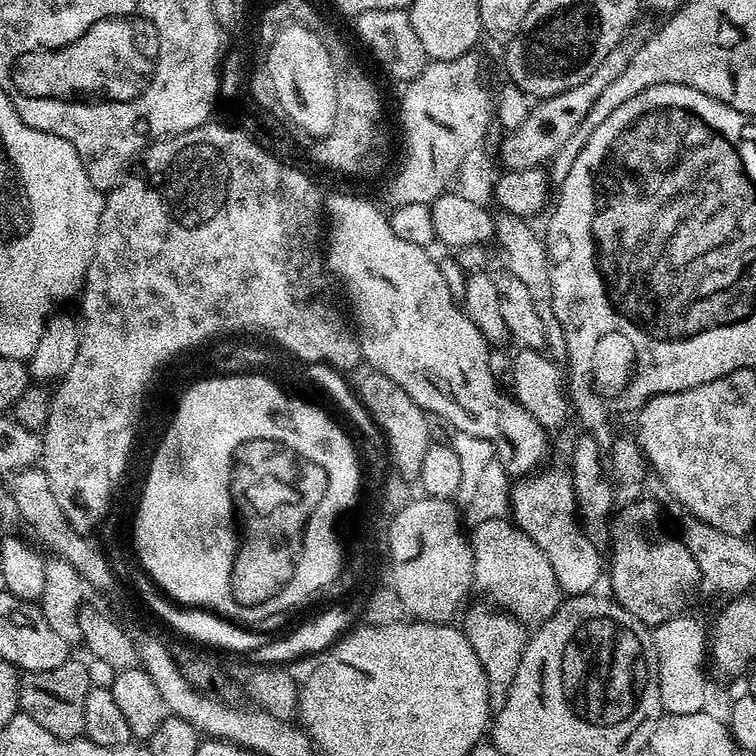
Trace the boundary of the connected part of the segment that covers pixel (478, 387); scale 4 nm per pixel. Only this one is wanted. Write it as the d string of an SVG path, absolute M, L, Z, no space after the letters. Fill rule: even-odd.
M335 194L326 200L326 264L352 295L356 314L352 317L363 361L376 372L397 382L420 408L433 416L446 418L456 432L488 439L509 477L523 478L545 463L549 433L507 391L500 392L492 364L488 361L490 345L484 335L470 322L463 307L451 296L437 261L428 257L414 242L398 238L390 226L386 212L376 204L363 200L360 194Z

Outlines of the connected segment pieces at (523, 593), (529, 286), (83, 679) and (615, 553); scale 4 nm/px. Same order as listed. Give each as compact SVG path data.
M490 518L490 522L481 522L471 529L470 543L474 557L472 582L485 601L509 612L532 630L545 624L559 610L562 593L554 570L550 570L550 561L511 519Z
M501 211L495 215L494 238L496 242L499 242L504 254L507 273L521 279L521 283L525 284L526 290L529 291L529 297L533 301L533 307L536 308L537 315L540 315L542 324L546 327L547 342L545 347L547 355L556 365L562 368L568 363L568 351L566 350L564 331L561 323L558 322L557 314L554 312L553 287L550 279L547 247L541 239L538 240L530 225L532 224L525 218Z
M70 658L54 670L25 672L20 676L19 711L34 718L42 730L50 730L59 740L79 740L84 736L86 726L86 694L92 689L87 674L87 663L82 659Z
M641 498L635 504L619 509L611 517L611 545L612 557L606 560L606 584L612 587L611 599L620 604L634 618L643 624L655 626L666 622L675 616L683 616L689 611L688 603L696 592L696 587L701 587L698 562L694 562L690 550L680 541L679 535L667 532L660 525L661 505L651 498Z

